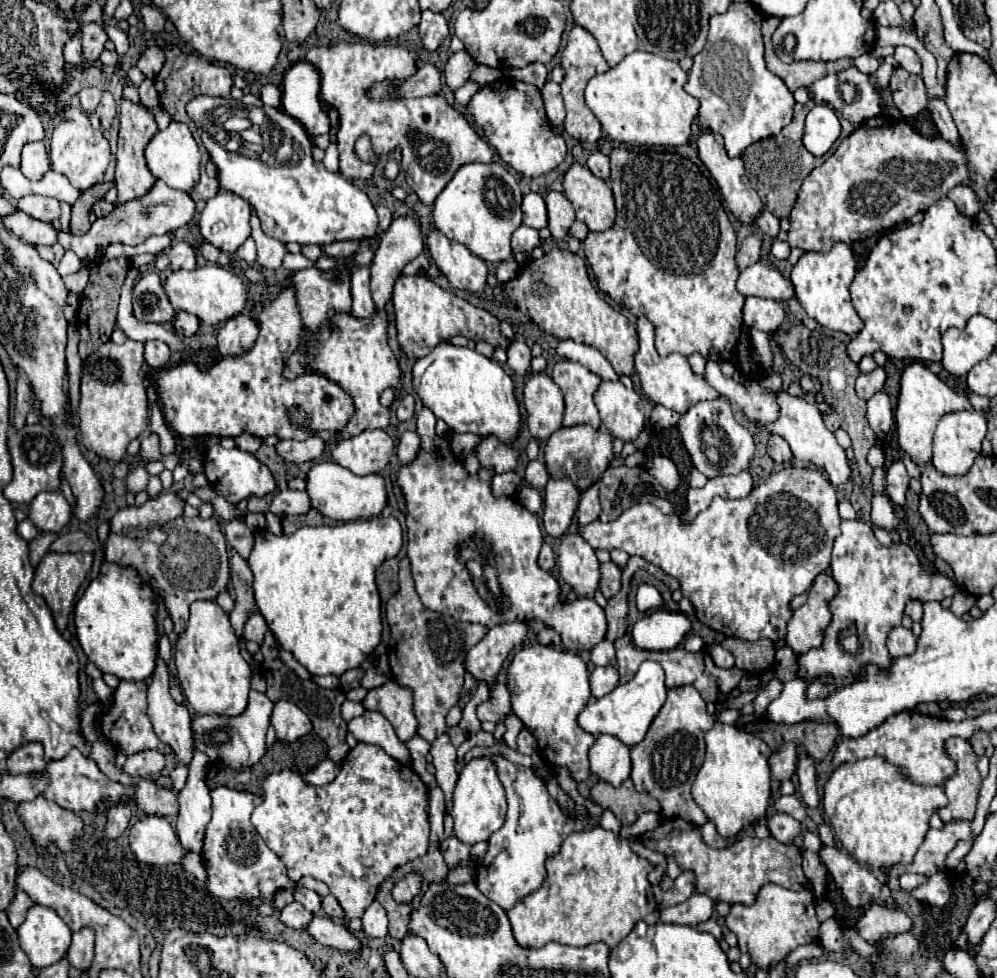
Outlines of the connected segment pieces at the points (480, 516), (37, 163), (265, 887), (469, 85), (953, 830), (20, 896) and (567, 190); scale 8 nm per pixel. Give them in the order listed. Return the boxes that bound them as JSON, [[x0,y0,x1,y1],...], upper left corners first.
[[398,406,606,652],[20,142,50,180],[202,786,296,902],[454,80,480,106],[918,822,970,850],[8,890,32,928],[564,162,616,232]]

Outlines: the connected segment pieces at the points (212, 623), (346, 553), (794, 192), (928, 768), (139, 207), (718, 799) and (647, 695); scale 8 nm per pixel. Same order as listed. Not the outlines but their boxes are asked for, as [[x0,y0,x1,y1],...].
[[176,600,252,716],[248,518,402,676],[742,102,824,218],[832,710,978,786],[58,180,196,260],[692,722,772,842],[578,660,666,746]]

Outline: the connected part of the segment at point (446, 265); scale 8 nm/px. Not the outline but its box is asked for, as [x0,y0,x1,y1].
[428,230,488,292]

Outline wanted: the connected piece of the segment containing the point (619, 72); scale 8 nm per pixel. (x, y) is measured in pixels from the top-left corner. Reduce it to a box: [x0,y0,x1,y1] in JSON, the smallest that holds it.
[584,52,698,146]

